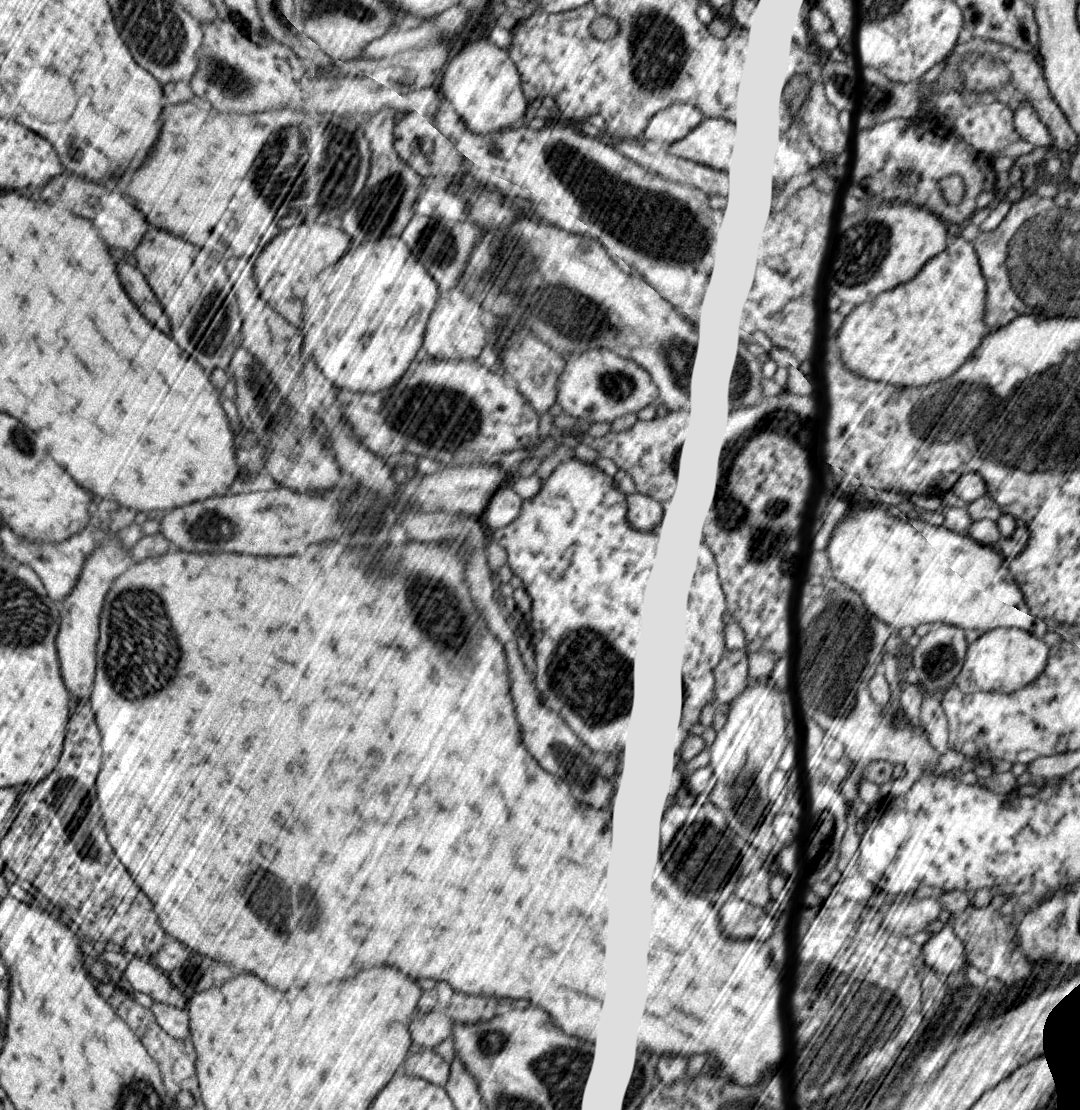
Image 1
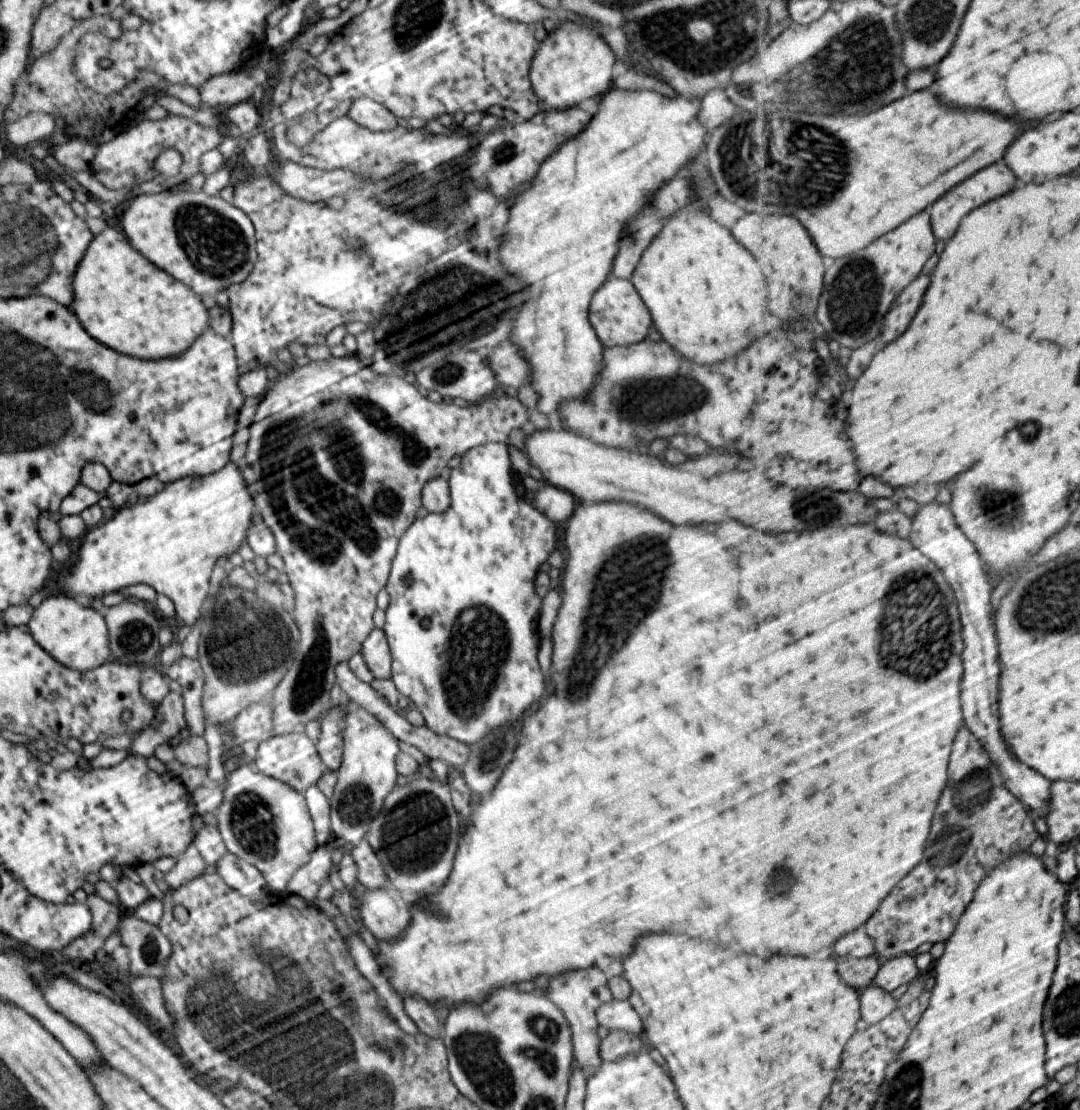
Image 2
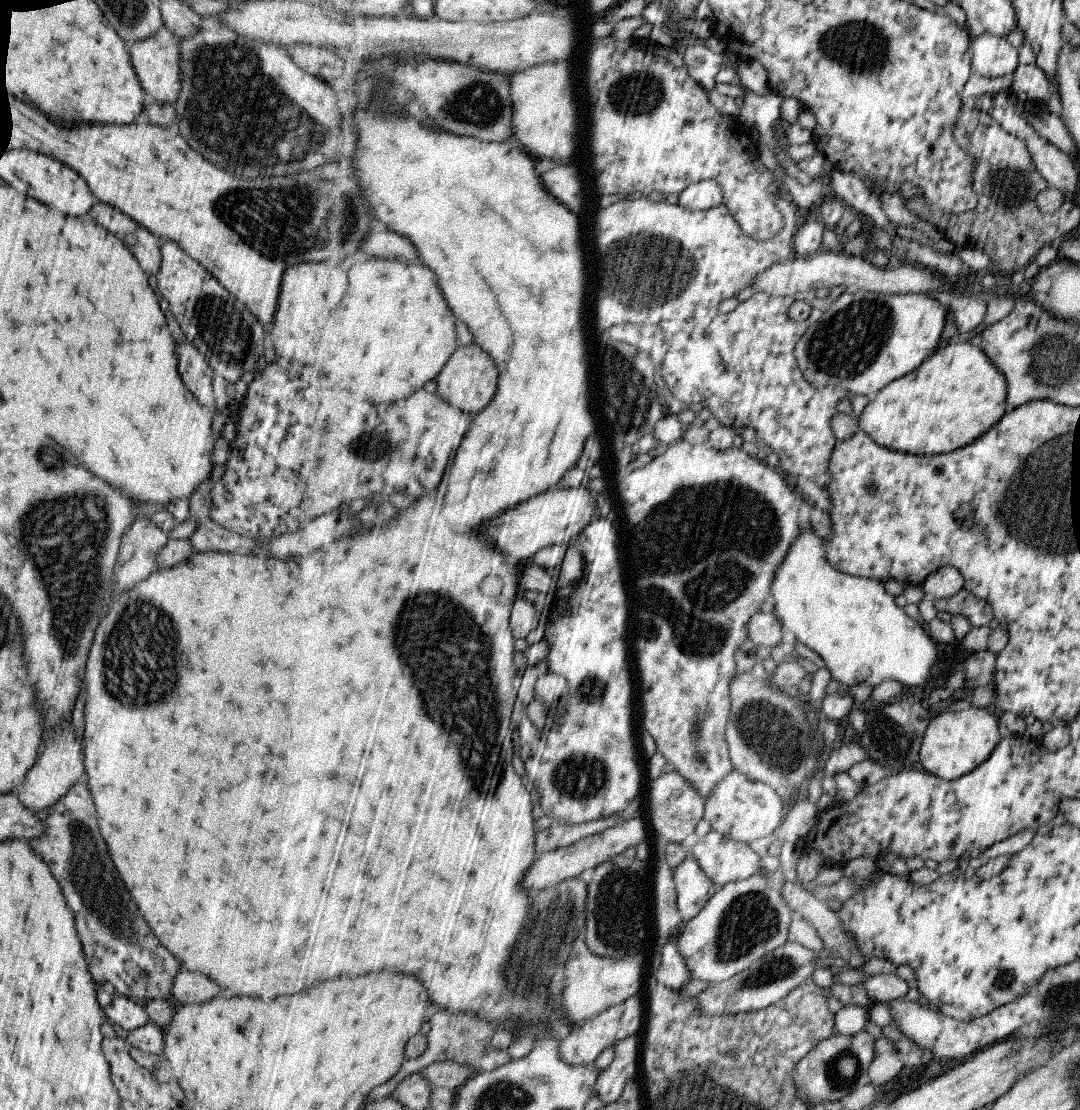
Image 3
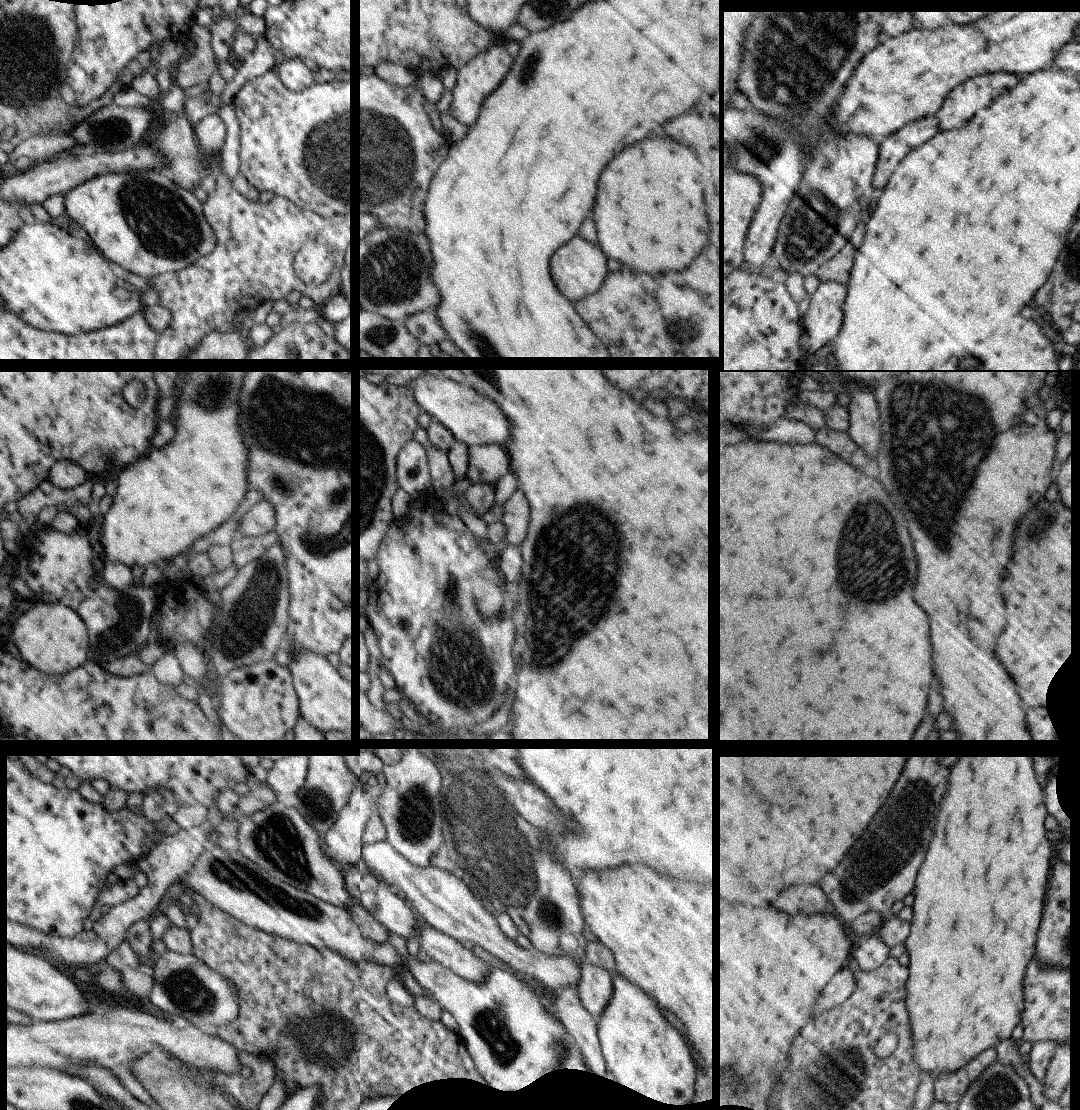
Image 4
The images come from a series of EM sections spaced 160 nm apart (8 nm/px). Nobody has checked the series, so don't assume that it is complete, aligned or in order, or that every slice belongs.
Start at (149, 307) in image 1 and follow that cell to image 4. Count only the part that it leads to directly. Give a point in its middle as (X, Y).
(821, 325)

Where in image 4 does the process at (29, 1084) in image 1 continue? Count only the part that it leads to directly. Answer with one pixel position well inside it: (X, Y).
(962, 451)

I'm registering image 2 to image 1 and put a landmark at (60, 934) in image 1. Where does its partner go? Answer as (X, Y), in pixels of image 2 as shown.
(990, 928)

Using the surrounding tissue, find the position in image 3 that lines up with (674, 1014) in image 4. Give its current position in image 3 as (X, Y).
(344, 1104)

